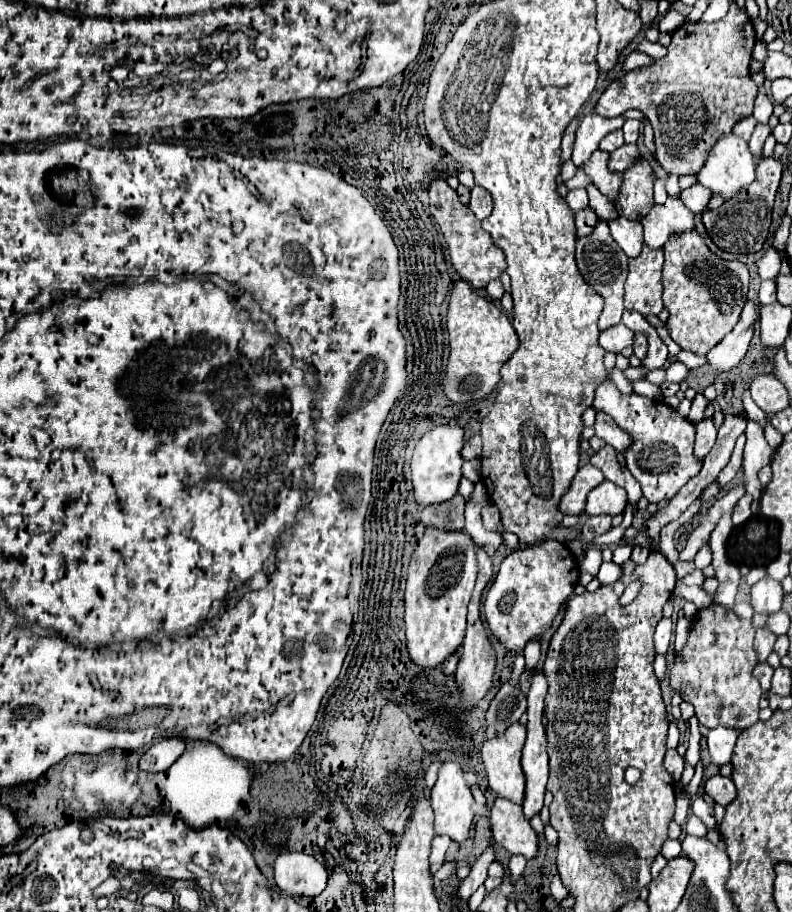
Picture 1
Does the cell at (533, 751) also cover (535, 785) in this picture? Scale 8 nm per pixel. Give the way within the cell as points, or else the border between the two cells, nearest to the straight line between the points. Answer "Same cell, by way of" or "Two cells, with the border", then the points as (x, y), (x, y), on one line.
Same cell, by way of (531, 768)

